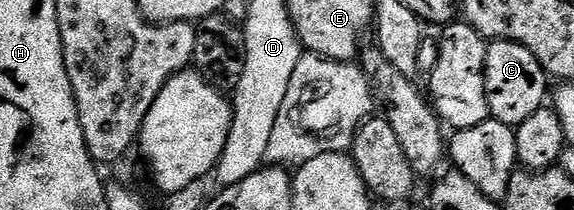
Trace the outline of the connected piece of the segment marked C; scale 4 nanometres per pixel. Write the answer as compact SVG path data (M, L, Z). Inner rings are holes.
M504 39L488 42L487 56L485 57L485 93L489 101L491 118L501 121L501 125L519 127L533 113L537 113L548 102L549 76L546 69L529 53L523 43L514 43Z

